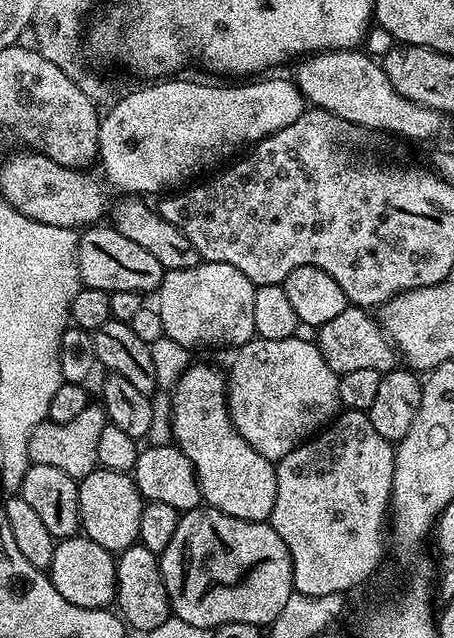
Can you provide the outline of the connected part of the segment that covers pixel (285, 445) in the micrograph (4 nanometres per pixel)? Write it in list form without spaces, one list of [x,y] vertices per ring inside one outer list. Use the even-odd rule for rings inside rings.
[[[254,337],[235,351],[232,371],[229,369],[226,374],[226,405],[234,428],[244,437],[246,444],[250,444],[250,448],[262,452],[262,456],[269,458],[273,464],[286,457],[295,446],[308,441],[325,424],[331,423],[341,409],[338,396],[340,375],[334,373],[330,364],[326,364],[315,341],[308,339],[307,342],[300,337],[286,340]]]

